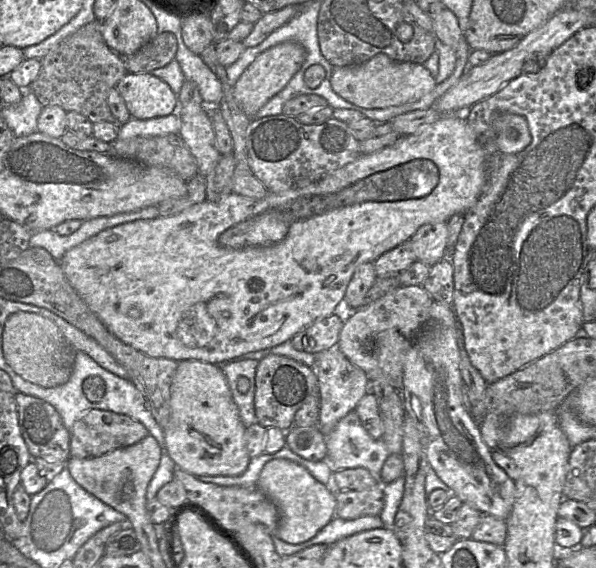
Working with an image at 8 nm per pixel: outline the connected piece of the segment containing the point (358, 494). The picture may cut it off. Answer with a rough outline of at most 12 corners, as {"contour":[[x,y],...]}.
{"contour":[[382,484],[339,491],[336,516],[345,520],[380,517]]}

